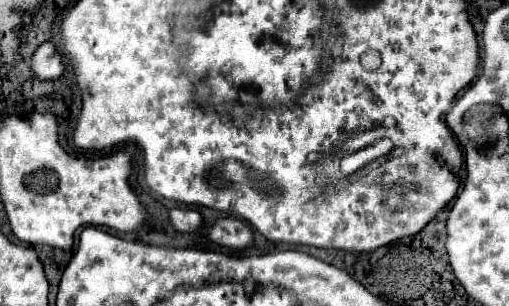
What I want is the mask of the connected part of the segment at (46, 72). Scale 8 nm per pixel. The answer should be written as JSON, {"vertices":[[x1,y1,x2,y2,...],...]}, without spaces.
{"vertices":[[46,42,36,50,32,56,32,70,40,80,54,80,62,76,64,60,52,42]]}

